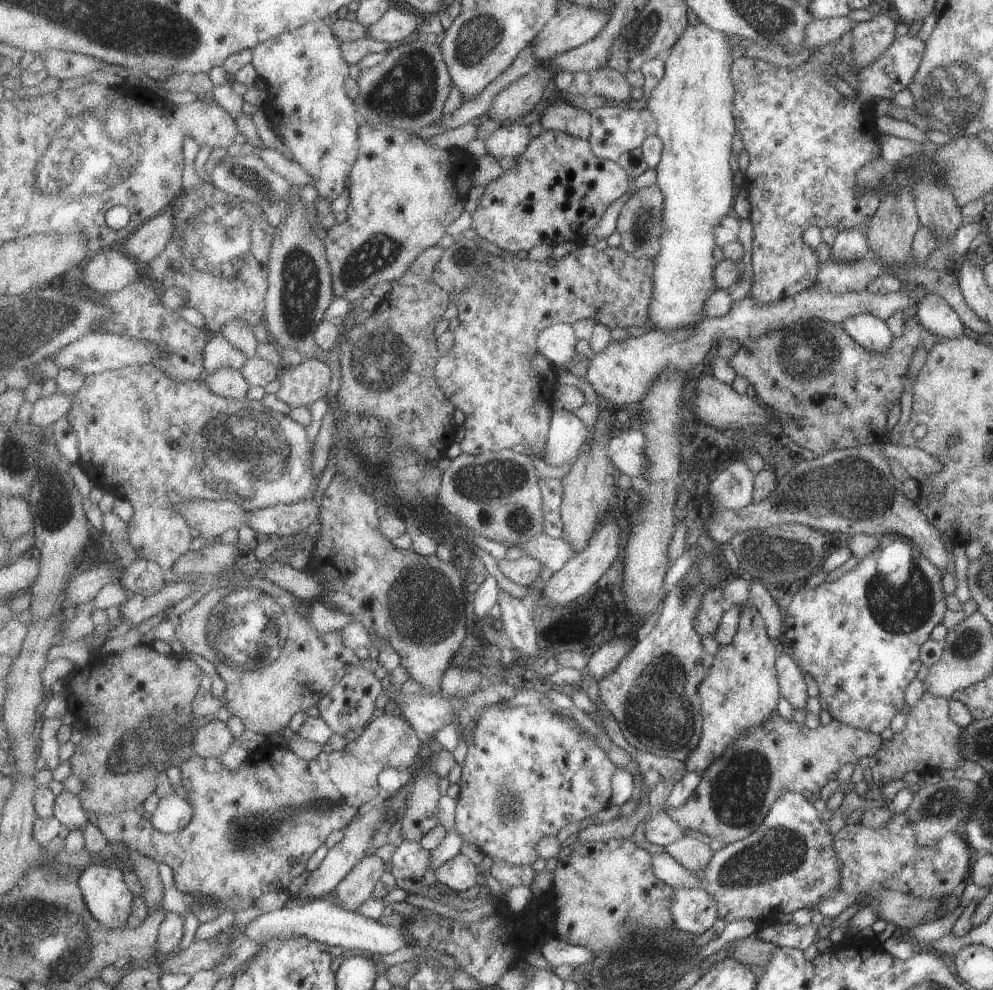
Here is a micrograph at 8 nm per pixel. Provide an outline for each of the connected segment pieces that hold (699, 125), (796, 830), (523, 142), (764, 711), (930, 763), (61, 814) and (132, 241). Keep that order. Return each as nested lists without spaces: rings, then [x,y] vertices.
[[[701,22],[699,25],[690,25],[686,32],[680,37],[678,44],[671,50],[670,54],[666,57],[665,75],[654,89],[650,98],[648,98],[648,108],[657,116],[659,122],[659,135],[664,139],[665,151],[663,152],[663,161],[658,168],[658,186],[666,193],[666,214],[665,224],[667,231],[663,238],[663,249],[659,256],[656,258],[657,269],[655,274],[655,298],[651,306],[649,316],[652,324],[656,325],[656,329],[661,331],[673,331],[682,327],[689,327],[697,325],[702,319],[705,319],[704,306],[708,302],[710,295],[715,292],[716,286],[716,229],[723,220],[723,216],[730,212],[728,208],[732,206],[734,200],[732,166],[730,166],[730,156],[732,156],[732,140],[734,140],[734,119],[732,118],[732,96],[735,96],[735,83],[730,80],[730,66],[734,64],[732,60],[732,47],[729,38],[732,34],[717,31],[709,24]]]
[[[786,793],[771,806],[762,825],[754,833],[738,842],[727,843],[715,852],[710,864],[701,871],[690,870],[672,853],[655,854],[655,870],[659,877],[673,887],[702,889],[715,897],[718,916],[728,923],[733,920],[760,920],[763,916],[779,913],[793,913],[798,909],[812,909],[839,890],[839,859],[834,848],[834,835],[826,830],[827,820],[822,822],[812,802],[800,793]]]
[[[512,123],[494,131],[486,140],[488,152],[500,160],[504,157],[519,158],[531,145],[532,128],[526,124]]]
[[[754,605],[740,606],[743,607],[736,634],[730,644],[718,647],[714,666],[701,686],[705,733],[700,746],[685,762],[688,772],[706,772],[715,758],[723,755],[738,737],[745,735],[754,725],[767,721],[777,708],[781,692],[776,646],[768,638],[761,612]]]
[[[924,690],[907,716],[904,731],[895,734],[893,740],[884,741],[880,750],[871,756],[869,767],[874,780],[872,786],[880,788],[879,786],[886,782],[902,778],[906,772],[917,772],[923,778],[939,774],[940,770],[944,769],[956,770],[965,762],[957,745],[960,731],[961,728],[947,716],[947,700]]]
[[[65,789],[57,797],[55,816],[67,826],[70,832],[77,828],[86,830],[92,821],[92,815],[84,808],[82,797],[70,789]]]
[[[173,209],[150,219],[122,246],[129,256],[147,266],[164,250],[168,250],[168,244],[175,236],[175,230],[175,210]]]

